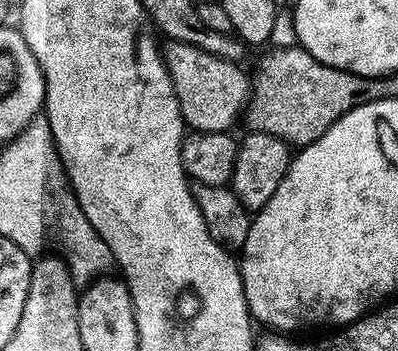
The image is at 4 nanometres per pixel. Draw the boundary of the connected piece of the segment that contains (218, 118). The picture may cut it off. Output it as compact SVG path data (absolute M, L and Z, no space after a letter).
M171 42L165 48L165 63L167 73L175 84L175 93L181 106L183 123L188 129L196 133L201 132L227 132L235 124L235 119L240 119L241 113L247 107L247 98L251 94L252 81L235 64L230 64L230 59L214 56L211 52L201 50L196 44L180 44Z

